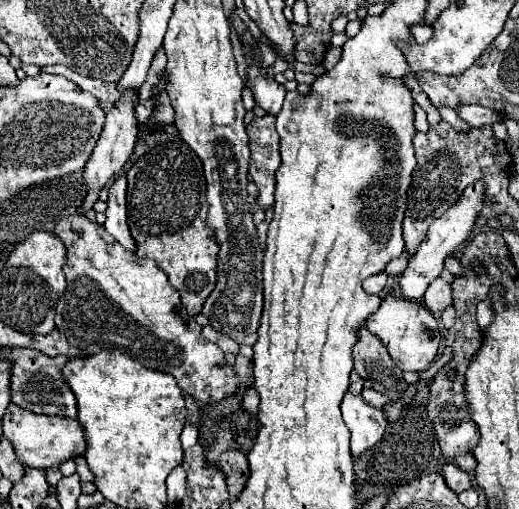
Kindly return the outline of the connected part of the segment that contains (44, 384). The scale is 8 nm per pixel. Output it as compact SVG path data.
M1 347L3 355L13 361L11 371L11 401L17 403L23 409L29 409L33 413L47 413L47 415L61 415L61 417L77 417L77 401L71 393L69 385L65 383L61 375L61 367L67 363L65 355L43 355L41 351L31 349L17 349L17 347Z

